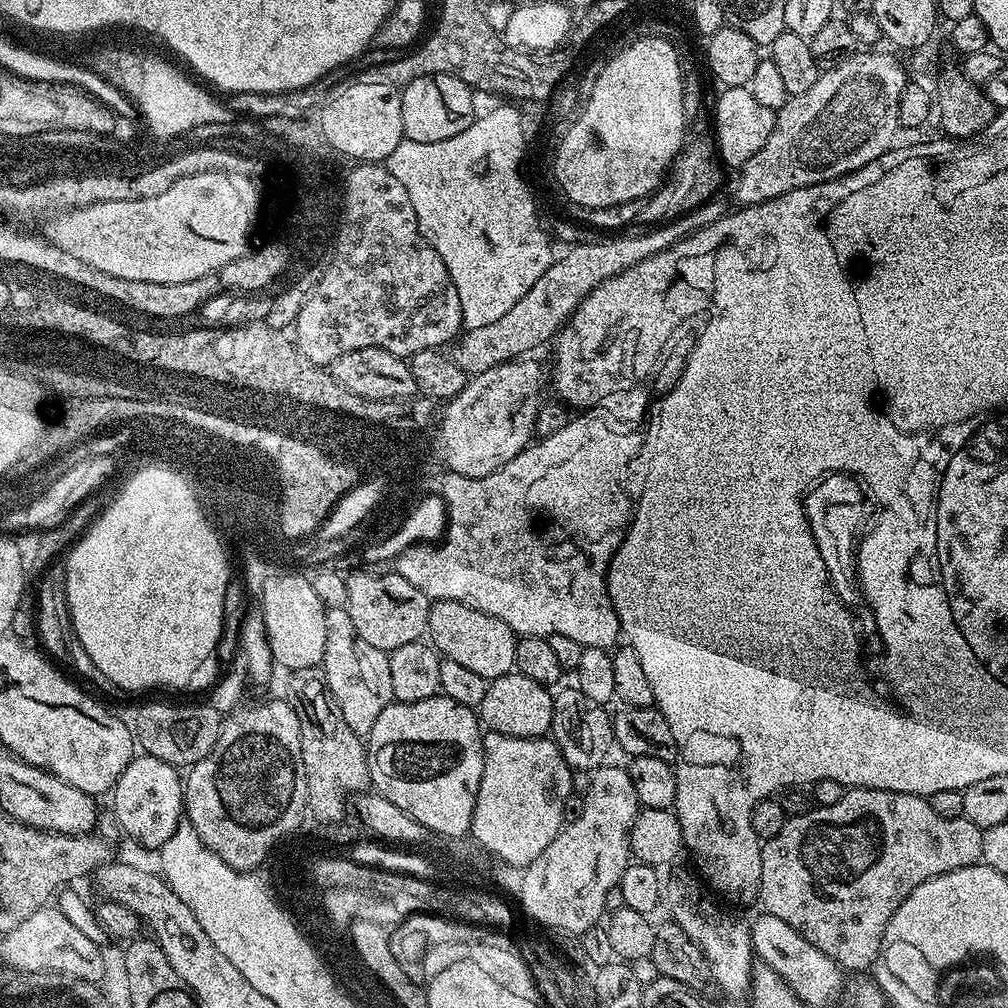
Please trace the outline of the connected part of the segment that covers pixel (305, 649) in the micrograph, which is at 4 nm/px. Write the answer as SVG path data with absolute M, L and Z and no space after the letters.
M288 576L266 582L262 599L265 634L273 661L281 668L315 668L323 665L326 650L326 609L314 594L308 578Z

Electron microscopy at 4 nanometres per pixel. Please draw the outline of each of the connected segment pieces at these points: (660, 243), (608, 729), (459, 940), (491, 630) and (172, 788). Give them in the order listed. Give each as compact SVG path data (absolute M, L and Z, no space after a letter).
M717 194L704 204L682 213L676 220L646 231L648 233L645 236L616 234L620 236L613 240L592 240L589 244L576 244L572 249L569 247L562 257L554 259L552 265L541 276L537 276L534 283L528 285L526 294L522 294L522 298L518 298L518 302L514 302L514 306L510 306L510 310L498 318L498 322L461 331L450 348L454 366L468 373L469 377L474 377L499 364L507 364L509 360L518 360L535 353L532 351L542 347L547 340L549 343L578 305L602 282L650 258L654 253L674 246L674 242L718 222L729 211L727 198L724 194Z
M561 687L553 695L554 718L552 719L551 739L555 740L562 758L568 767L577 772L592 772L605 763L608 751L613 751L612 716L605 705L586 698L579 687Z
M465 923L464 932L468 932L468 936L444 936L444 940L432 940L432 944L428 944L428 948L424 948L424 956L420 956L420 960L416 960L416 964L420 964L420 976L408 976L410 981L421 986L425 985L442 970L457 965L458 962L469 960L478 970L484 971L494 982L498 983L498 986L502 986L510 994L534 1002L541 999L531 970L523 960L519 943L514 942L508 936L509 933Z
M431 601L428 605L427 635L432 636L430 644L443 659L459 662L489 682L515 669L516 633L506 626L506 622L502 622L502 618L482 614L482 610L474 610L470 606L462 606L462 602Z
M147 754L133 755L132 761L122 770L116 787L110 793L112 808L120 828L144 848L158 850L182 823L184 811L184 780L173 764L162 762Z

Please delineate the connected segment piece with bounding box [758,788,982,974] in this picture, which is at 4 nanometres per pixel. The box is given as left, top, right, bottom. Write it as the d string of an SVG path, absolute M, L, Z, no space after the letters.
M849 788L843 794L845 796L838 797L833 804L828 804L825 808L814 806L810 811L802 813L801 816L788 816L782 830L778 830L778 834L774 834L774 838L763 841L762 874L758 900L759 903L764 903L763 911L767 915L782 918L782 922L786 922L786 926L794 926L794 930L798 930L798 934L802 934L802 938L806 938L807 942L812 943L818 950L833 959L845 973L867 973L876 963L880 939L894 910L918 885L930 878L938 878L947 872L981 863L982 829L974 826L974 822L970 822L964 815L958 818L941 818L930 806L928 799L922 796L878 790L877 788Z

